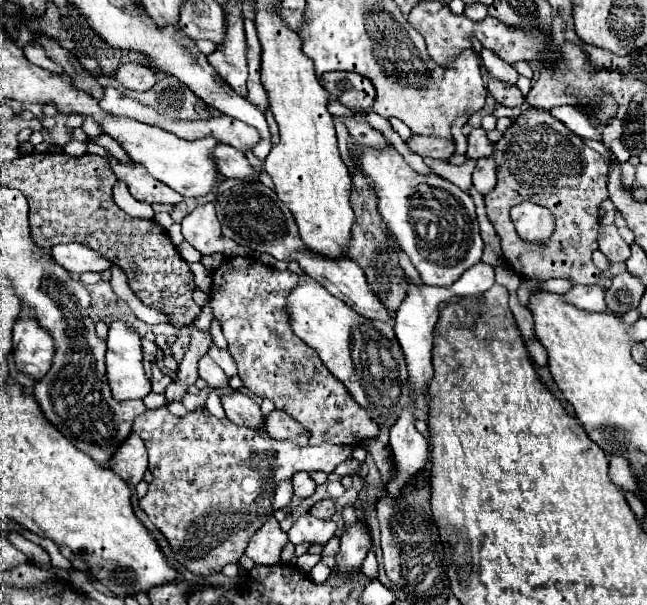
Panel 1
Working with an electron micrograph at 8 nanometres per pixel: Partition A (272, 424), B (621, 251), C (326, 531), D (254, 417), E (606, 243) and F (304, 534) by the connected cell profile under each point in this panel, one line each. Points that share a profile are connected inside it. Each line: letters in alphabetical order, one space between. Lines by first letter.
A
B E
C F
D

